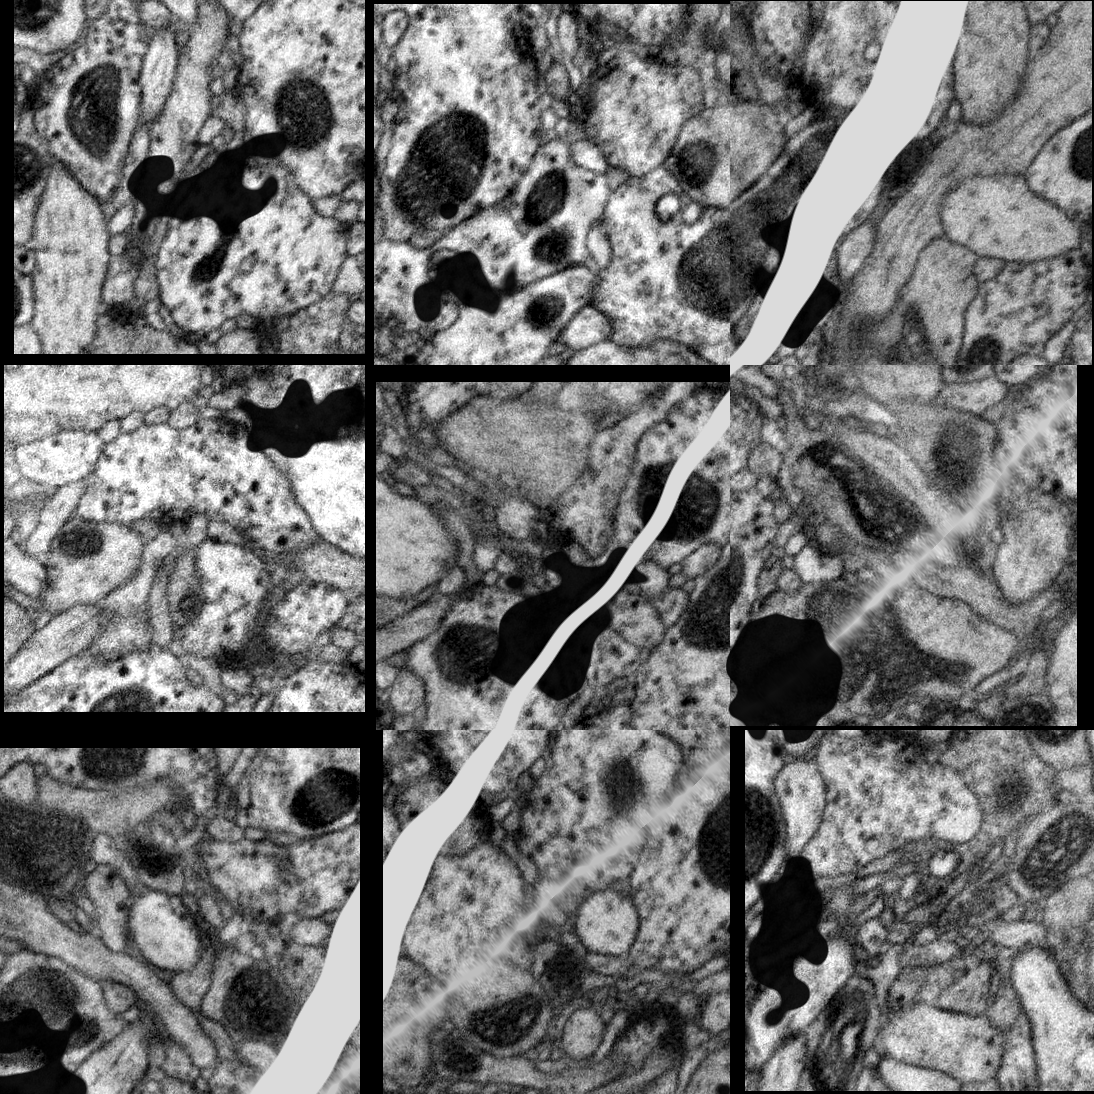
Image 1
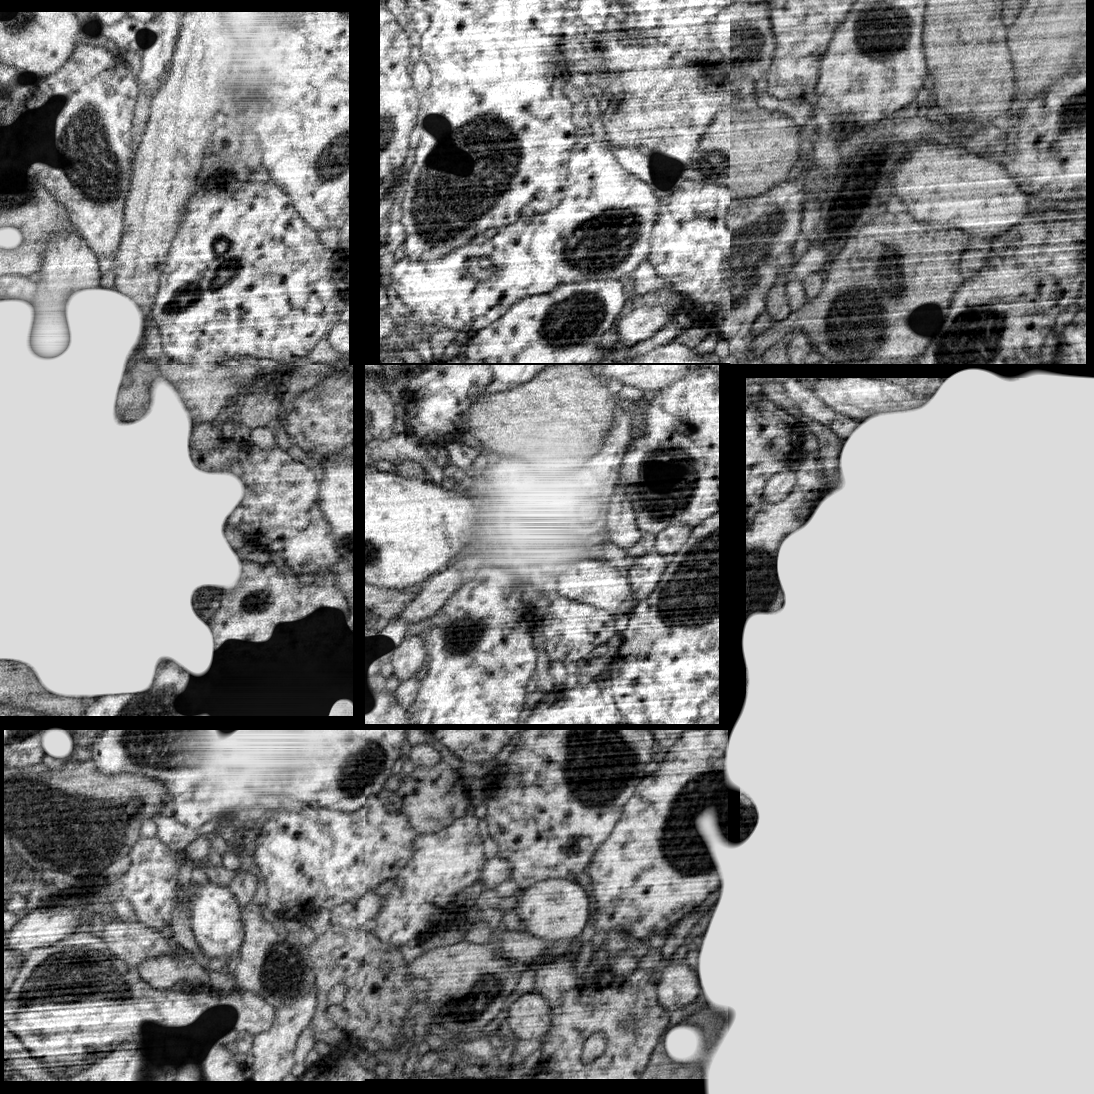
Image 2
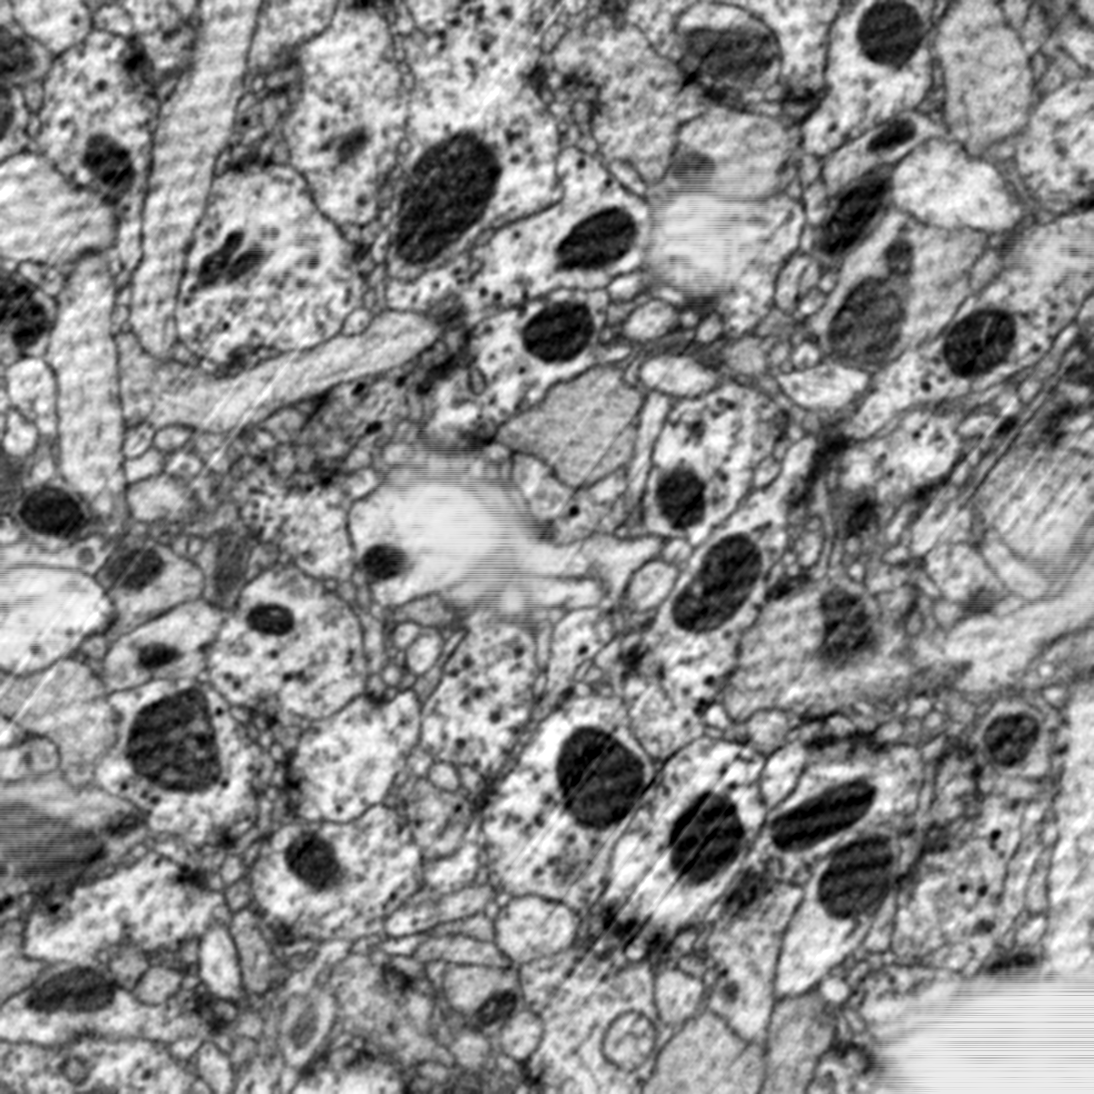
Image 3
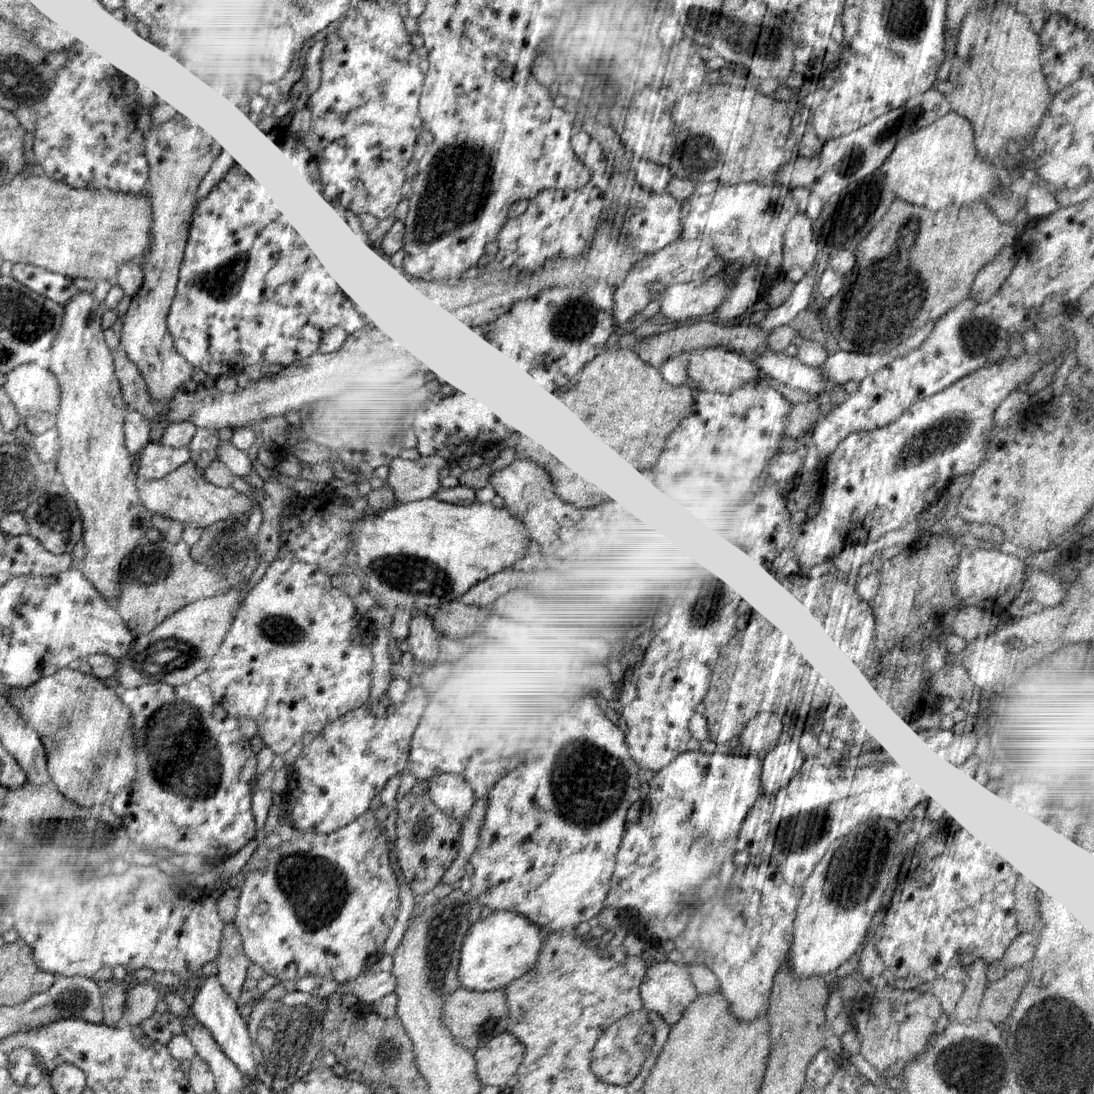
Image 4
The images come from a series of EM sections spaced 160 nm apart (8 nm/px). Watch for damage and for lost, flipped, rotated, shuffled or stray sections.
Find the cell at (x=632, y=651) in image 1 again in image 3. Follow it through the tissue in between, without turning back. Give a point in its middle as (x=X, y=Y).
(x=581, y=634)

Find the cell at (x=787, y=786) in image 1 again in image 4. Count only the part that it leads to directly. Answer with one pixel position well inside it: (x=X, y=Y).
(x=783, y=764)

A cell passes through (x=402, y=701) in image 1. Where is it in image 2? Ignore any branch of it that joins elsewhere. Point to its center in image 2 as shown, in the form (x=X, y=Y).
(x=407, y=661)

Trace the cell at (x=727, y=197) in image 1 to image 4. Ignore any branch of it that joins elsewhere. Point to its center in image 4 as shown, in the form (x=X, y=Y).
(x=733, y=135)

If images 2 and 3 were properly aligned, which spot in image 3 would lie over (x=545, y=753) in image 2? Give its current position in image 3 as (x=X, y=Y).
(x=547, y=768)

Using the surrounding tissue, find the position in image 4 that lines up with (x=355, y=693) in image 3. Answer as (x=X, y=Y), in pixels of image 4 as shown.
(x=352, y=696)

